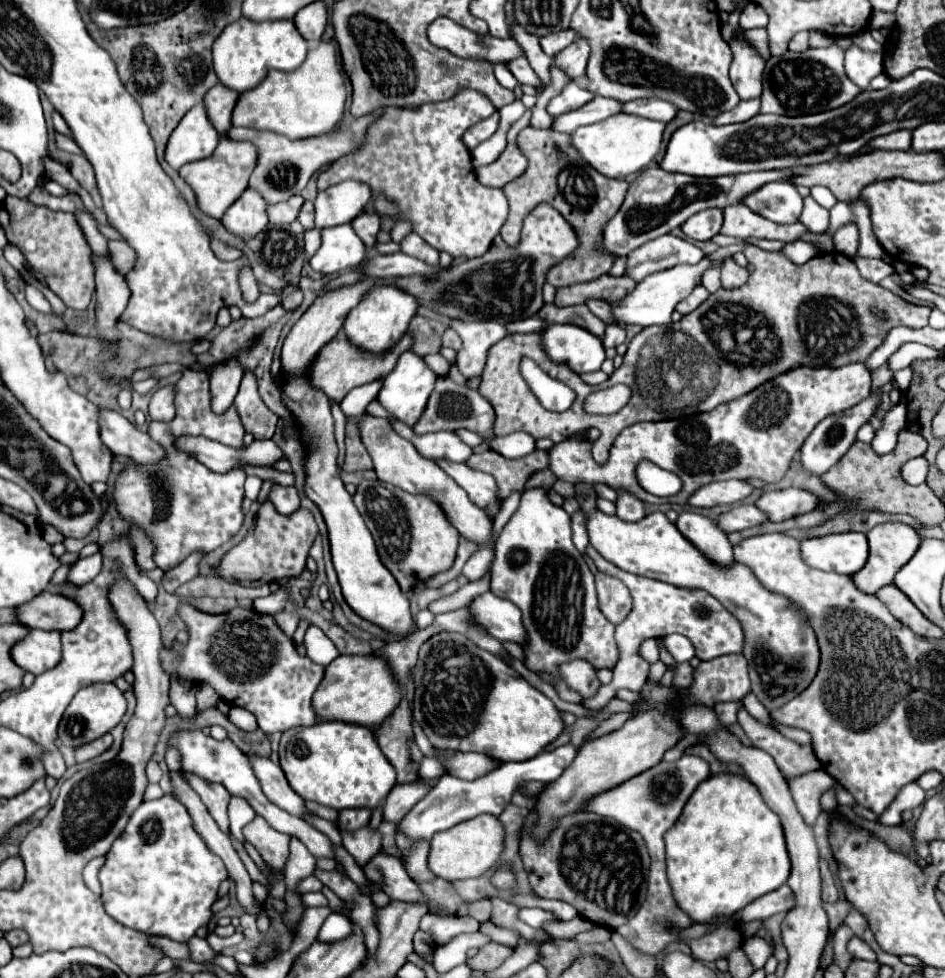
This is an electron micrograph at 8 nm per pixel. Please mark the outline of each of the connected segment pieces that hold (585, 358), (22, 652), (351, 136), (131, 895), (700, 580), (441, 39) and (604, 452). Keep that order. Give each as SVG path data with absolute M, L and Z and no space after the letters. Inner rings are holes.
M549 325L541 337L549 357L557 363L565 361L579 375L599 371L605 361L601 339L577 325Z
M33 629L11 649L11 659L25 671L41 675L61 661L61 633Z
M375 109L373 113L359 117L355 121L351 121L345 127L339 127L331 133L319 135L319 137L309 137L309 139L299 139L299 141L291 141L285 135L279 133L271 133L271 131L255 131L255 129L245 129L245 127L231 127L229 135L233 139L247 139L251 143L257 145L259 149L259 161L257 167L251 175L249 187L257 187L257 191L265 197L267 203L279 203L279 201L287 201L289 197L301 193L307 185L307 181L311 179L311 175L315 171L319 171L321 167L337 161L339 157L345 157L349 153L355 153L361 149L361 145L365 145L365 135L367 129L373 125L373 119L381 117L383 109Z
M169 795L155 801L143 801L141 807L137 807L125 831L115 839L113 847L105 855L105 865L99 869L99 881L103 889L101 899L105 911L113 919L145 935L167 937L173 941L181 939L181 943L187 943L199 927L209 925L213 917L211 907L219 897L219 883L223 879L227 879L225 865L209 851L201 835L197 835L185 805Z
M575 485L577 501L587 513L589 543L611 563L623 571L651 577L685 589L703 589L739 619L743 627L743 657L749 665L751 691L771 711L797 697L817 675L819 645L815 631L805 611L791 599L771 593L761 585L753 571L741 563L729 567L713 563L705 557L679 529L665 517L665 513L653 513L641 521L627 523L617 515L605 515L595 507L595 489L591 485Z
M439 17L433 25L429 25L427 39L435 47L447 49L449 53L461 59L503 63L523 53L521 45L515 39L497 39L489 33L477 35L445 17Z
M645 327L639 335L635 335L631 339L631 343L629 343L623 365L619 369L615 369L615 373L605 383L593 387L593 385L587 385L579 375L573 375L573 371L569 371L566 364L553 363L544 351L538 333L509 334L509 337L495 343L487 351L487 363L485 363L483 381L481 381L481 387L479 387L479 393L493 405L495 415L497 415L493 433L495 435L509 435L509 433L515 433L515 431L527 431L535 439L547 437L547 439L559 443L559 441L567 439L569 435L573 435L573 433L577 433L577 431L581 431L585 427L597 427L601 431L601 437L593 443L593 459L597 463L605 463L607 457L609 457L609 447L613 445L615 437L625 427L635 425L639 421L663 421L663 419L669 419L669 415L665 415L665 411L657 411L657 407L649 407L649 403L645 403L645 399L641 399L641 391L637 391L637 355L641 355L641 347L645 347L645 343L649 343L649 339L653 339L653 335L657 335L657 327ZM523 357L533 359L549 377L555 377L555 379L563 381L565 385L569 385L577 393L577 399L571 405L571 409L567 409L563 413L553 413L553 411L547 411L539 403L539 399L533 395L533 391L529 389L529 385L525 383L525 379L521 375L519 363L521 363ZM617 383L623 383L623 385L627 385L631 389L631 399L621 411L617 411L613 415L589 415L589 413L585 413L583 403L587 399L587 395L591 395L593 391L599 391L603 387L617 385Z

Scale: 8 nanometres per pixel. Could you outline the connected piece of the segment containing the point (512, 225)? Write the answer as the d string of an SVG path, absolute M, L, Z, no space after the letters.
M525 127L517 137L519 149L529 159L527 171L503 187L507 191L509 201L509 217L501 229L501 237L507 245L515 247L519 243L521 225L533 207L539 203L549 203L557 207L557 211L577 229L577 235L581 239L581 247L577 247L567 259L563 259L557 267L553 267L547 275L547 283L557 283L555 287L565 287L567 283L583 283L591 281L593 277L601 277L609 271L613 263L613 255L605 255L601 251L601 231L607 225L607 221L619 211L625 193L629 189L629 183L623 179L609 179L589 167L585 159L581 159L579 151L569 143L569 135L553 131L553 129L535 129Z

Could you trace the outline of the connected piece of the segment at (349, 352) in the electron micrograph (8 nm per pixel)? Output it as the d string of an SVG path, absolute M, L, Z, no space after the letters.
M339 331L319 353L317 353L317 359L311 363L309 371L307 371L307 377L309 377L309 383L317 389L321 389L329 401L335 401L335 403L341 403L341 399L353 389L353 387L359 387L359 385L365 385L373 379L379 379L379 377L385 377L393 371L395 363L397 363L397 357L403 353L403 351L409 351L411 347L411 337L403 337L397 347L393 347L393 351L387 351L385 355L381 357L375 357L371 353L365 353L365 351L359 351L355 345L351 345L347 341L347 335L343 331Z

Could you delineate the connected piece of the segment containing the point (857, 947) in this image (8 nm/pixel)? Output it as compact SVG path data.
M857 935L849 941L849 953L851 953L853 957L857 957L857 959L875 961L875 953L873 953L873 949L871 949L863 939L859 939Z

